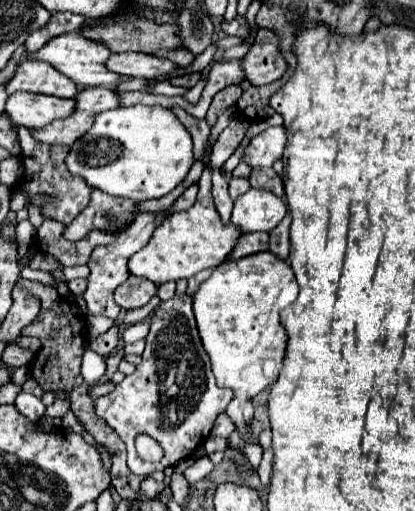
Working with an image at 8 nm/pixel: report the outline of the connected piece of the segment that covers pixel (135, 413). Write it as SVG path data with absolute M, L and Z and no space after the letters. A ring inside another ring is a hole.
M181 294L181 296L173 296L167 302L161 302L161 306L155 310L155 314L149 320L151 320L151 326L149 326L149 334L145 338L147 346L143 352L143 362L137 366L137 370L131 376L125 376L125 380L119 382L113 392L101 396L95 402L97 414L125 442L127 454L129 454L129 468L133 474L139 474L139 476L149 476L155 470L165 470L165 466L173 466L175 462L189 458L207 440L207 436L215 424L215 418L227 408L227 404L233 398L231 390L217 388L217 384L215 384L215 376L211 372L211 362L209 362L207 352L203 350L203 344L201 344L201 338L197 332L197 322L193 316L193 296ZM141 432L153 436L163 446L165 458L161 462L145 462L137 456L135 436Z

